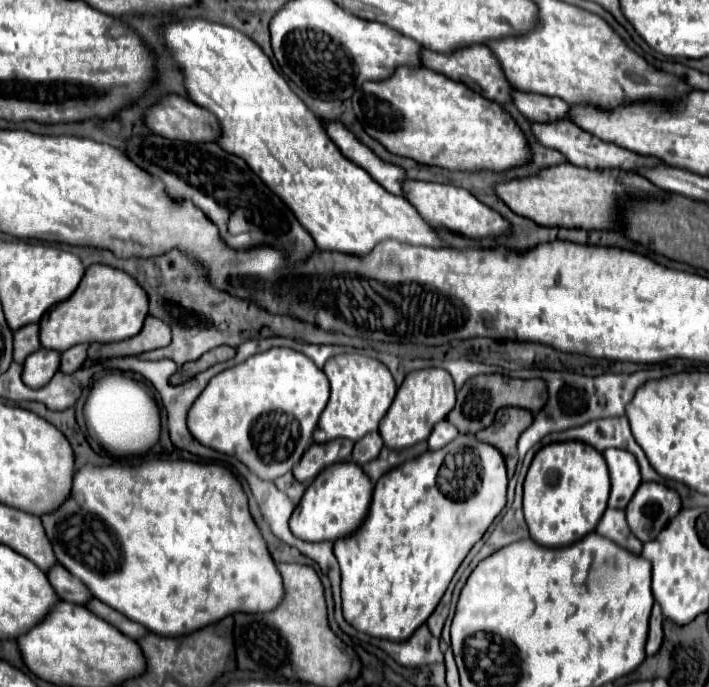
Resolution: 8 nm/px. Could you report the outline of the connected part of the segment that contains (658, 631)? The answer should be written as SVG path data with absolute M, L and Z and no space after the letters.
M654 604L652 618L650 618L650 634L648 634L648 644L646 644L646 656L654 656L662 646L662 640L664 640L662 622L664 622L664 616L662 616L658 604Z

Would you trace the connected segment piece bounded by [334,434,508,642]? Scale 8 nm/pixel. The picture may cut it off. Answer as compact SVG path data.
M462 434L454 442L450 442L446 448L442 448L442 452L424 452L420 458L410 460L410 462L390 470L388 474L384 474L374 486L370 512L368 512L366 520L362 522L362 528L358 528L358 532L354 532L354 536L334 542L334 556L338 558L338 564L342 570L342 612L344 612L346 622L364 634L392 640L392 642L406 642L434 612L434 608L438 606L440 598L444 596L452 576L456 574L458 566L470 552L470 548L484 536L488 526L502 512L502 508L506 504L506 486L508 486L508 478L506 478L506 466L504 466L502 454L496 448L490 448L488 444L478 442L474 436L462 436Z

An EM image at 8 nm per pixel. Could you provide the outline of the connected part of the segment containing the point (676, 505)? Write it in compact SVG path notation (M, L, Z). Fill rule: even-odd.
M642 482L630 504L626 506L626 520L638 540L648 542L666 528L666 524L680 512L680 496L676 490L658 482Z

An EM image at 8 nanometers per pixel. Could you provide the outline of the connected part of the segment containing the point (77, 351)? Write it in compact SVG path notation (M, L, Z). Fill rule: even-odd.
M78 344L78 346L68 348L66 352L62 352L60 370L62 370L62 372L70 372L70 374L76 372L78 368L82 368L86 356L88 356L88 344Z

